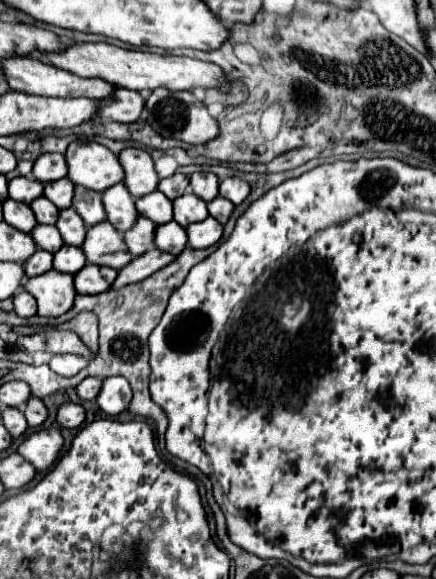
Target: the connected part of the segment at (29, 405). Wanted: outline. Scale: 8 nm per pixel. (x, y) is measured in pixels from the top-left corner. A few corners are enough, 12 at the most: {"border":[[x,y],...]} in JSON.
{"border":[[34,395],[22,407],[30,427],[42,425],[48,415]]}

